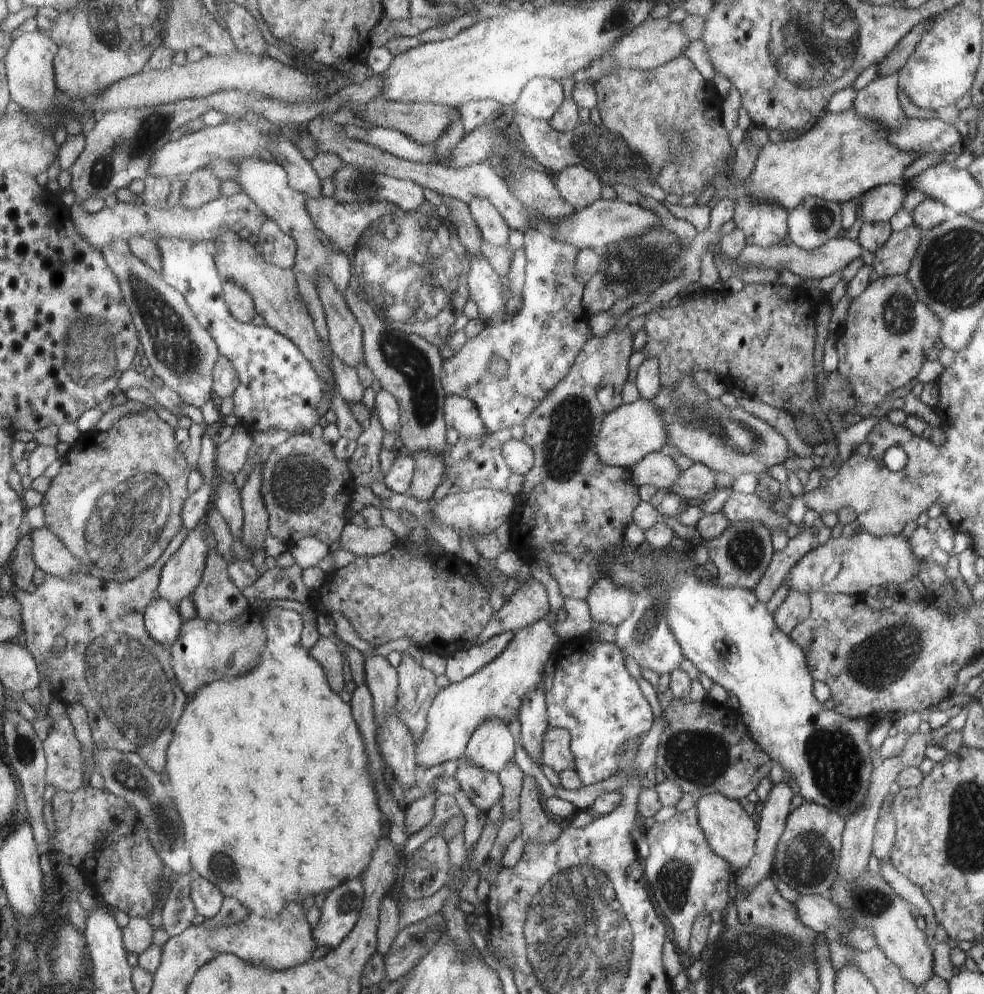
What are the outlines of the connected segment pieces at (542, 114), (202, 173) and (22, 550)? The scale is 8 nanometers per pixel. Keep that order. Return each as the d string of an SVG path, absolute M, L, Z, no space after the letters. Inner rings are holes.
M538 77L529 81L520 99L508 111L513 115L524 113L549 122L564 100L562 82L549 77Z
M200 169L195 172L182 189L180 204L190 210L204 207L205 204L220 198L223 180L212 171Z
M27 531L24 533L15 558L13 564L13 569L16 572L14 586L20 591L26 591L28 586L32 584L32 580L34 580L31 575L36 572L36 568L39 568L35 559L35 542L32 532Z

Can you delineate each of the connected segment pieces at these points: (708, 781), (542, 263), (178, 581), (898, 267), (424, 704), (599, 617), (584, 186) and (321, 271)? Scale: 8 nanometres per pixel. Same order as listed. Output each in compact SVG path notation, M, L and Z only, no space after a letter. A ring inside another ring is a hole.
M672 699L670 706L663 712L664 732L655 764L666 779L675 782L682 792L695 798L710 793L720 793L733 801L744 801L745 797L756 790L763 776L770 772L769 753L750 738L745 722L740 722L736 714L718 714L714 722L714 706L710 702L690 702Z
M531 228L524 233L523 250L526 265L522 309L506 317L499 325L490 327L486 324L476 337L466 340L459 352L445 359L441 368L441 384L444 386L445 396L460 396L477 406L489 434L497 430L522 426L536 408L548 398L549 392L569 374L588 338L592 338L588 314L582 304L584 284L580 276L574 274L576 266L574 262L578 254L576 247ZM492 356L507 362L508 376L496 378L488 370L488 362Z
M200 528L187 539L165 566L158 596L170 600L174 606L192 596L205 578L210 554L208 536Z
M914 224L898 233L893 232L888 241L876 250L876 258L870 268L879 277L905 275L912 266L922 238L924 233Z
M401 653L401 661L396 666L396 669L398 684L395 707L397 708L399 719L406 723L413 739L418 742L425 735L426 727L429 724L430 707L433 706L433 700L441 689L436 685L435 674L422 666L418 666L418 662L414 662L410 658L410 653Z
M610 576L598 579L586 599L593 624L604 622L614 628L620 626L629 619L633 597L632 590L618 588Z
M585 163L570 166L556 175L555 186L559 195L575 210L590 207L602 194L597 174L587 169Z
M243 158L239 164L241 171L237 182L241 185L242 193L246 193L258 205L268 219L272 219L286 234L289 234L296 243L297 255L295 264L298 269L306 273L309 280L316 286L320 275L328 275L337 289L344 295L350 280L350 260L348 255L340 251L329 249L316 237L316 223L309 215L307 208L307 194L294 189L289 183L288 173L277 161Z

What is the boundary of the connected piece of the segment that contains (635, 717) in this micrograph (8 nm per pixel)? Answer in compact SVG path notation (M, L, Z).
M586 642L586 647L573 655L568 653L568 643L559 651L554 660L556 672L552 678L552 688L546 691L546 708L548 709L549 729L562 728L570 732L572 742L570 748L573 750L574 770L582 785L590 786L610 779L621 766L618 762L618 752L622 752L622 746L636 738L646 738L654 714L642 696L636 680L626 672L624 660L622 660L621 649L614 643L592 643Z

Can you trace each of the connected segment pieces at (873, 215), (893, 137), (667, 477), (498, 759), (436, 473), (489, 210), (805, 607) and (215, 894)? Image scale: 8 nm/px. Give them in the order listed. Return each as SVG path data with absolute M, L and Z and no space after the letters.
M883 185L867 191L860 198L860 222L889 222L903 203L906 186Z
M888 74L885 77L870 76L865 88L857 92L853 103L853 109L862 117L882 123L889 132L889 141L897 148L920 151L921 154L929 152L943 152L944 155L954 154L964 148L963 138L958 132L956 125L946 124L938 118L933 119L911 119L908 118L898 100L899 74Z
M660 452L646 455L628 470L632 484L638 484L638 486L646 484L646 486L656 486L659 489L672 486L681 472L674 458Z
M486 720L474 731L463 755L466 762L474 763L491 773L502 770L514 760L516 742L504 720Z
M422 450L420 453L415 453L413 457L415 471L408 493L419 501L429 501L442 482L442 476L446 472L446 466L444 466L446 462L442 454L432 454L432 452L422 452Z
M476 198L467 206L478 226L481 238L486 243L493 246L508 246L511 230L492 202Z
M789 592L784 602L776 608L773 618L778 626L778 630L789 636L798 624L808 618L808 614L810 614L808 594Z
M195 874L193 878L193 897L199 914L206 919L218 916L226 898L224 891L217 884L200 874Z

